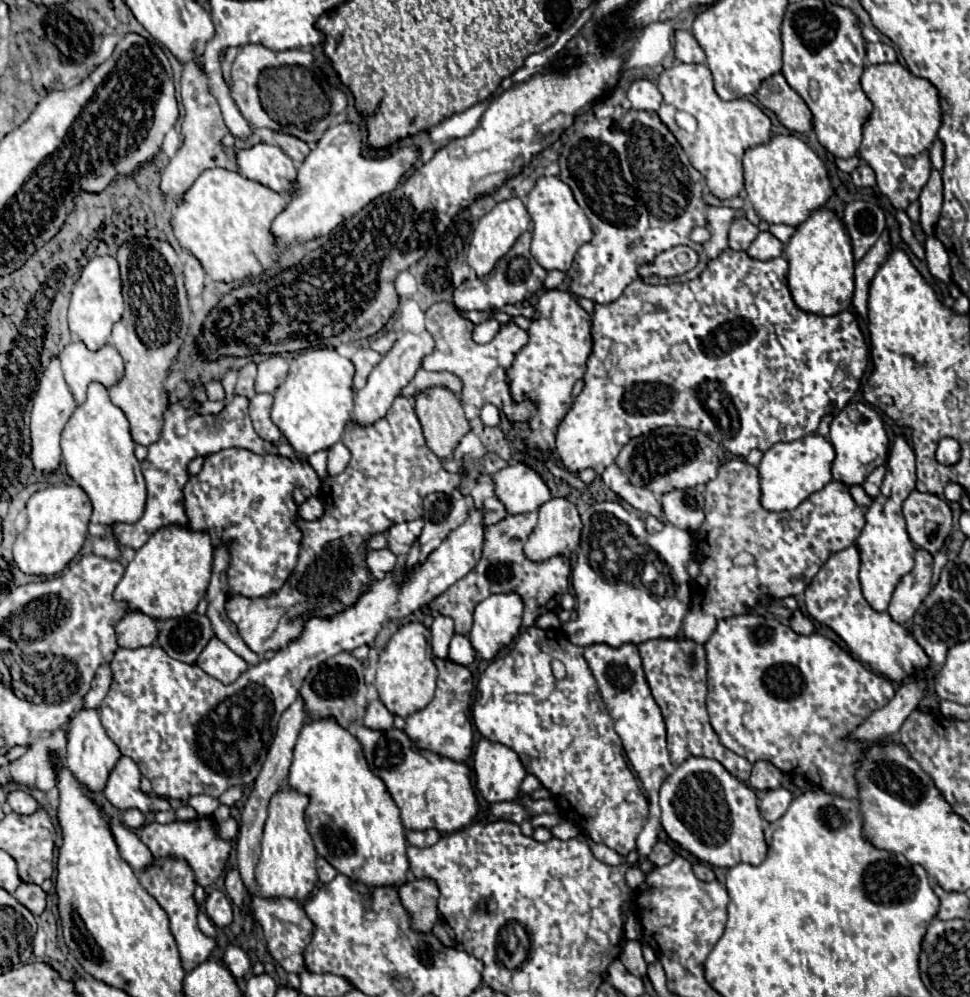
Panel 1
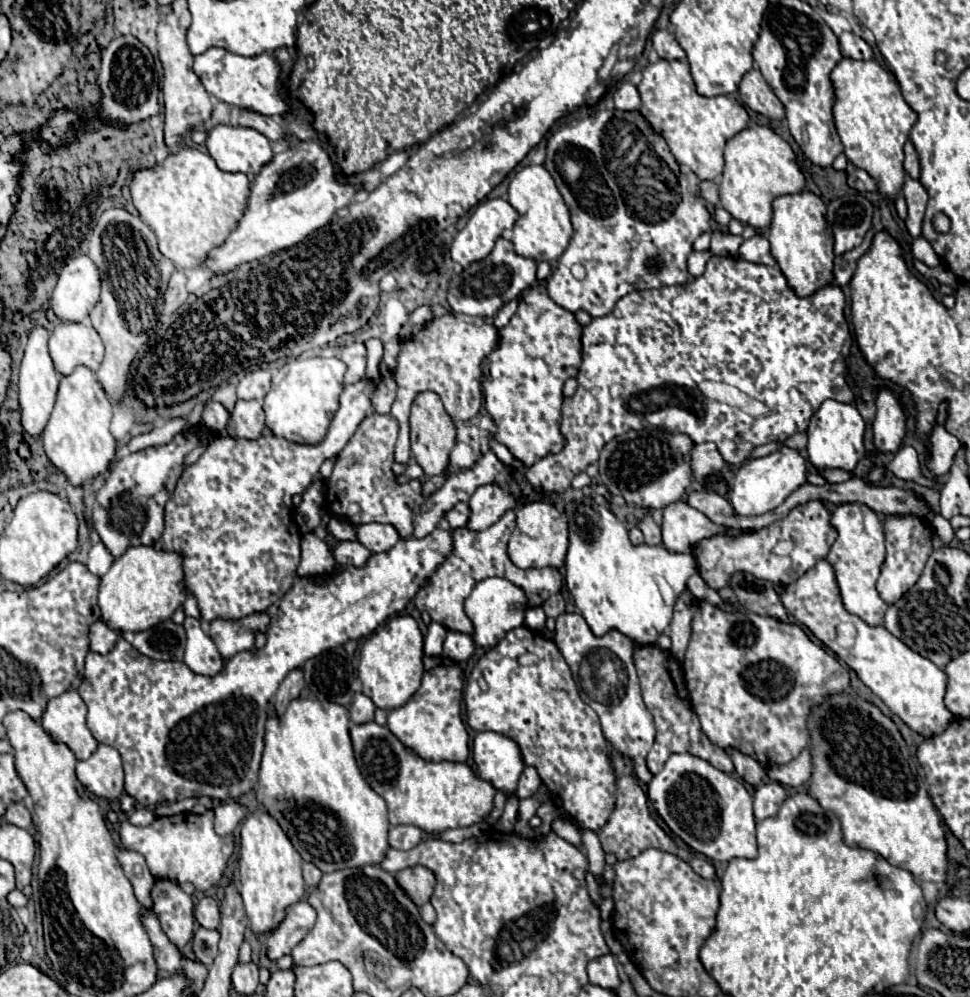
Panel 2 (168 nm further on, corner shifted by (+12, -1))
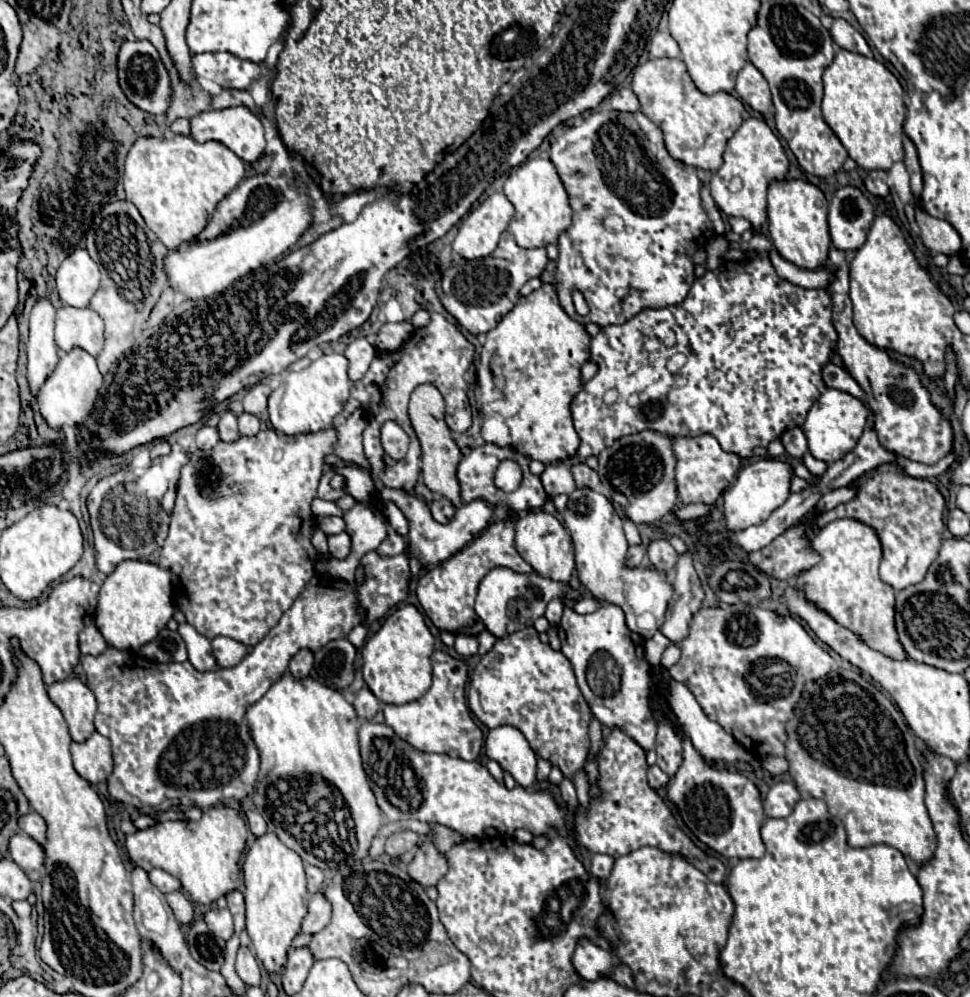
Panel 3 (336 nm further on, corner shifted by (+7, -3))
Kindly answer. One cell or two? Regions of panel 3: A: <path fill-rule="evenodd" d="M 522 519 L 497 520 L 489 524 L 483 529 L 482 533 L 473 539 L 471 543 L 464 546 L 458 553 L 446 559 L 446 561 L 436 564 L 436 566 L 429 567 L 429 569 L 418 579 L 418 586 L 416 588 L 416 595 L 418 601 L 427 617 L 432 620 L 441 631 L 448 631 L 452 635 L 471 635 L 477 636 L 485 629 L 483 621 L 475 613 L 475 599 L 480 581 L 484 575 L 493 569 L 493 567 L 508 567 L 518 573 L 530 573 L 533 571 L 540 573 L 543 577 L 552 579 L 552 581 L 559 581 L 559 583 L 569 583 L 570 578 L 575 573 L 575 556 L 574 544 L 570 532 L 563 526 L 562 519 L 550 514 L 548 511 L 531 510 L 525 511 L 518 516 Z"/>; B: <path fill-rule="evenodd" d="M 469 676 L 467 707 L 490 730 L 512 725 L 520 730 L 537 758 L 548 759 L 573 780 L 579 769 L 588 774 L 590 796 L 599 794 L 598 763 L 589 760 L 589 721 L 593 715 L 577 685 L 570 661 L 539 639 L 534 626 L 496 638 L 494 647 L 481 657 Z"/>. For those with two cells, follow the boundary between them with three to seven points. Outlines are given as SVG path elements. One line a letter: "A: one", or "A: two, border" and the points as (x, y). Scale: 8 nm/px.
A: two, border (514, 519), (515, 549), (533, 569)
B: one

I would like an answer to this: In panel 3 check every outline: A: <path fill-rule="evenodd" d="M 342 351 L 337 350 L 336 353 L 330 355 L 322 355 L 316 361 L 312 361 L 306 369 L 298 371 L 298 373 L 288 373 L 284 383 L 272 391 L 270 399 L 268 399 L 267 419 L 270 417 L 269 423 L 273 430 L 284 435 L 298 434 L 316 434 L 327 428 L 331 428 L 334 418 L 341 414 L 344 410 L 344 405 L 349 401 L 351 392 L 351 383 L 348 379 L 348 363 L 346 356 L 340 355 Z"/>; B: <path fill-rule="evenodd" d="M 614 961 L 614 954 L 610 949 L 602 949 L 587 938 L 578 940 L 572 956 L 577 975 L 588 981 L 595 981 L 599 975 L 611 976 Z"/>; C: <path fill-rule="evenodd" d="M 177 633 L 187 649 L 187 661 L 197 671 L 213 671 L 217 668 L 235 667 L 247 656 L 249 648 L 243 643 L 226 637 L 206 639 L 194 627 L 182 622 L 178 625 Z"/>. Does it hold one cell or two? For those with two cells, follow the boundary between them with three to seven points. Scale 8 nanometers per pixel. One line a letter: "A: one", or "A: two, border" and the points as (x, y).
A: one
B: one
C: two, border (211, 640), (211, 654), (215, 659), (217, 667)

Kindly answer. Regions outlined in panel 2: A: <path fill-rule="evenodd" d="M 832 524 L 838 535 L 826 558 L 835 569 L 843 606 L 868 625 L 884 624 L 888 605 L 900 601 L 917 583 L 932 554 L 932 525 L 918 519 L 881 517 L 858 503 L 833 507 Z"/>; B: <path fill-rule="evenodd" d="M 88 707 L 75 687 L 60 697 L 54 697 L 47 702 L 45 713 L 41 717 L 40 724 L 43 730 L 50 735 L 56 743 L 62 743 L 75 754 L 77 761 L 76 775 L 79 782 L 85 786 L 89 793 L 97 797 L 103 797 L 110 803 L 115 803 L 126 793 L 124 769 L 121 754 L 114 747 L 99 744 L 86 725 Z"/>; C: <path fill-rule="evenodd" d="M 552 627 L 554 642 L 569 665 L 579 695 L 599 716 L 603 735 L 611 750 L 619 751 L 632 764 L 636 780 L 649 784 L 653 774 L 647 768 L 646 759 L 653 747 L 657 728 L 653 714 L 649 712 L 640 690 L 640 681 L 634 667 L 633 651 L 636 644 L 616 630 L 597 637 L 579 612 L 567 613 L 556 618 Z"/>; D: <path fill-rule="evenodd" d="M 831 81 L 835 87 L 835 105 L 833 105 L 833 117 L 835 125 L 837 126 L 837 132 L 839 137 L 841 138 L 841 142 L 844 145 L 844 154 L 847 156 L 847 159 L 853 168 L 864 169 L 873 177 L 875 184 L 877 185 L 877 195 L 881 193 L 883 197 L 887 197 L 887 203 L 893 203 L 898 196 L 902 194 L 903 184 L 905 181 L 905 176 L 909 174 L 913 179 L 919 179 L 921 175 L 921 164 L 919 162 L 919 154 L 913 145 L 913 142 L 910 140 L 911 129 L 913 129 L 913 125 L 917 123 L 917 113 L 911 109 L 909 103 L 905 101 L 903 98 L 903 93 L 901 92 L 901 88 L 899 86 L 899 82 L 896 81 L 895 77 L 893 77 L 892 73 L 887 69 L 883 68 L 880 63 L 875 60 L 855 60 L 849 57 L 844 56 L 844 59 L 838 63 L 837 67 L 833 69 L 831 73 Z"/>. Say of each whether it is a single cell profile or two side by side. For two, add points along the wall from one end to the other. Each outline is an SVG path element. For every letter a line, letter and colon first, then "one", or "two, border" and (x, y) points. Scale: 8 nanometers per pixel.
A: two, border (883, 517), (885, 557), (875, 583), (875, 589), (877, 595), (887, 605)
B: two, border (100, 744), (91, 756), (84, 760), (78, 760)
C: one
D: two, border (909, 140), (903, 145), (903, 167), (908, 173)

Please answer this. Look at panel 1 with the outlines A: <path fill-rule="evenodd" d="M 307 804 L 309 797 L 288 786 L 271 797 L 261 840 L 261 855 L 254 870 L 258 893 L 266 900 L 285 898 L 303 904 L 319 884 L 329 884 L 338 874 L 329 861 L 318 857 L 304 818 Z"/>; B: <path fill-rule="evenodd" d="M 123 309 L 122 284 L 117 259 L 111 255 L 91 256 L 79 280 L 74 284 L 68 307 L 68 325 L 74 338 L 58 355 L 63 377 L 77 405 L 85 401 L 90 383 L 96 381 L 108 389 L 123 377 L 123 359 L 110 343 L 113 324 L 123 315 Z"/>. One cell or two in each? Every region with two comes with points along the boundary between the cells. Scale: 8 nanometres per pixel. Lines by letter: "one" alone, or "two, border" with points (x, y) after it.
A: two, border (318, 857), (315, 860), (315, 871), (319, 883)
B: two, border (74, 337), (93, 350), (107, 342), (109, 343)

